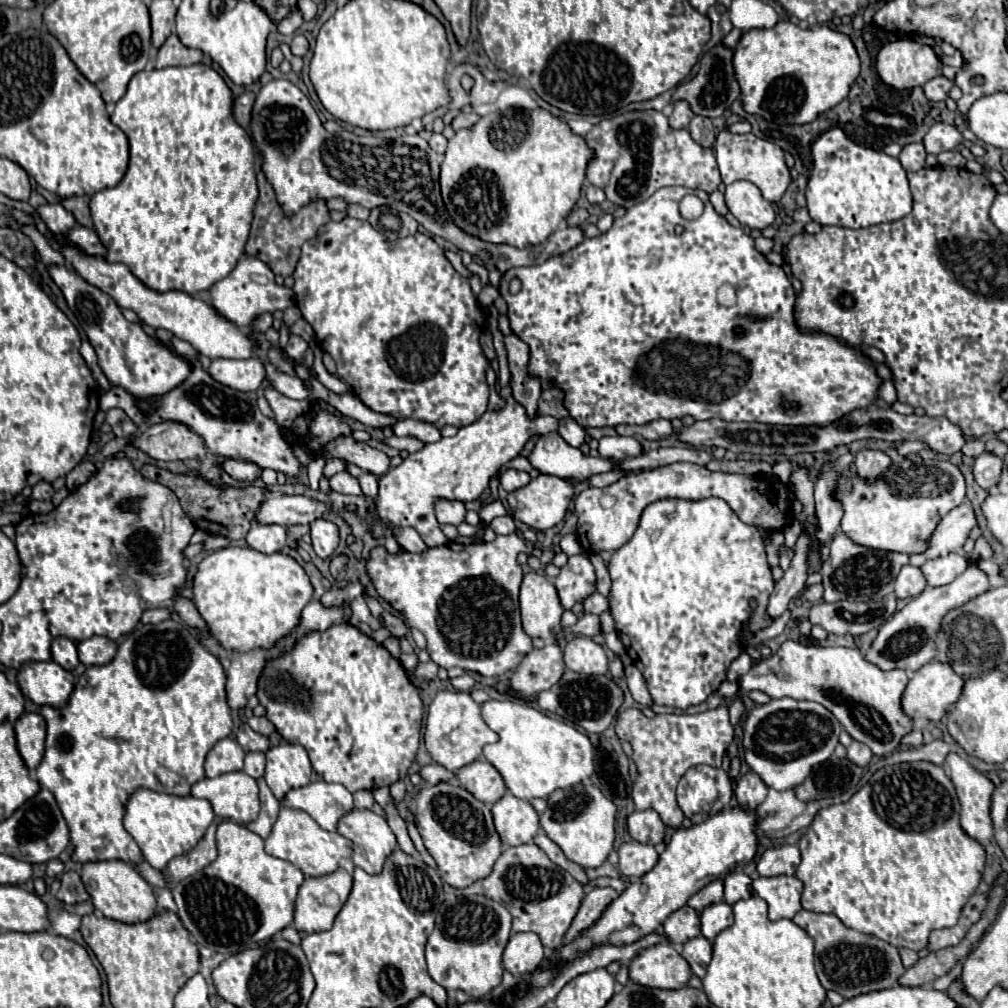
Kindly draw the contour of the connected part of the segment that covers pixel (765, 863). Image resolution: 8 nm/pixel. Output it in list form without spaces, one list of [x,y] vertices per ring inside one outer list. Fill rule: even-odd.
[[[783,844],[777,848],[769,848],[763,852],[761,860],[757,862],[757,872],[761,876],[781,876],[781,874],[795,874],[801,862],[801,852],[793,844]]]

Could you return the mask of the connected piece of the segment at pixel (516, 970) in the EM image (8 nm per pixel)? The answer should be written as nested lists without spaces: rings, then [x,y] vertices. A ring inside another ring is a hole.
[[[517,932],[511,934],[505,952],[503,952],[503,966],[511,974],[529,974],[533,972],[541,960],[545,958],[543,944],[535,932]]]

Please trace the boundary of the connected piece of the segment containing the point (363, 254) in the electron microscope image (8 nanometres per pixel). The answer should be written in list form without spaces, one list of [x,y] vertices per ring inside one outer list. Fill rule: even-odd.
[[[345,218],[341,222],[329,222],[329,224],[321,226],[315,236],[315,244],[313,244],[313,238],[303,244],[303,252],[301,252],[301,258],[297,264],[299,264],[299,268],[295,268],[295,274],[293,274],[293,278],[295,278],[293,292],[295,292],[297,306],[301,308],[303,318],[311,324],[319,346],[337,362],[339,378],[351,386],[351,390],[359,396],[359,400],[363,404],[367,404],[375,412],[391,414],[399,420],[415,418],[415,420],[431,422],[437,428],[443,428],[447,424],[453,424],[457,428],[467,426],[467,424],[475,422],[475,418],[479,418],[487,410],[489,384],[485,380],[485,374],[489,368],[489,360],[485,358],[485,354],[481,350],[481,344],[479,344],[481,326],[477,324],[477,320],[485,320],[485,312],[483,312],[483,306],[479,306],[475,294],[471,292],[469,280],[465,276],[461,276],[459,272],[455,272],[455,268],[443,256],[443,250],[433,242],[431,236],[417,232],[407,238],[389,240],[387,236],[379,234],[369,222]]]

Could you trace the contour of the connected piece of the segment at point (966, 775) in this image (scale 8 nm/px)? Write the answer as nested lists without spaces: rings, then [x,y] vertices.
[[[949,754],[945,760],[949,768],[949,778],[955,784],[961,802],[961,826],[963,830],[979,840],[989,840],[991,834],[991,790],[993,782],[979,770],[975,770],[959,754]]]

